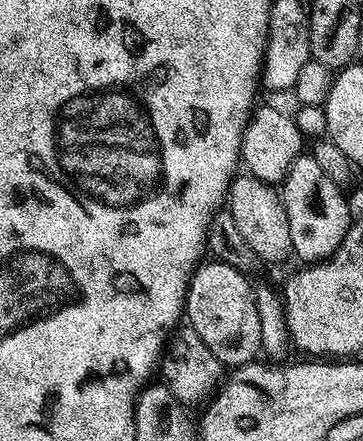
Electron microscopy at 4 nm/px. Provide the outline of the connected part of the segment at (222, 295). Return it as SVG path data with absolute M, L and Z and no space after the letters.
M204 260L193 269L188 282L187 325L202 336L202 344L206 344L216 359L228 368L244 366L261 353L262 324L258 324L258 308L252 295L253 283L248 282L248 278L245 271L236 270L230 264Z

